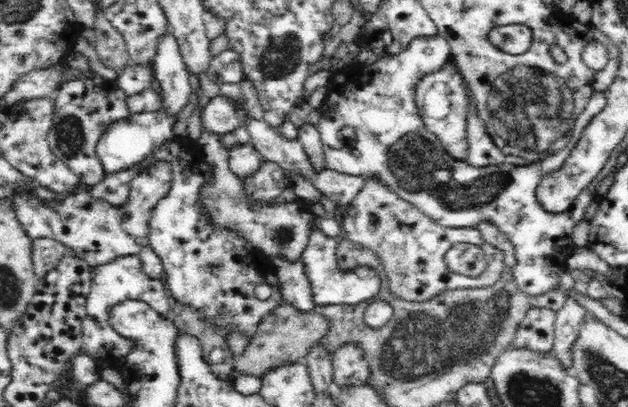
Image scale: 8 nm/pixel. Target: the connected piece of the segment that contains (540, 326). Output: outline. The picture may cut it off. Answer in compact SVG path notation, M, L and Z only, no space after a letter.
M545 307L529 309L516 329L513 347L549 352L555 344L556 312Z

